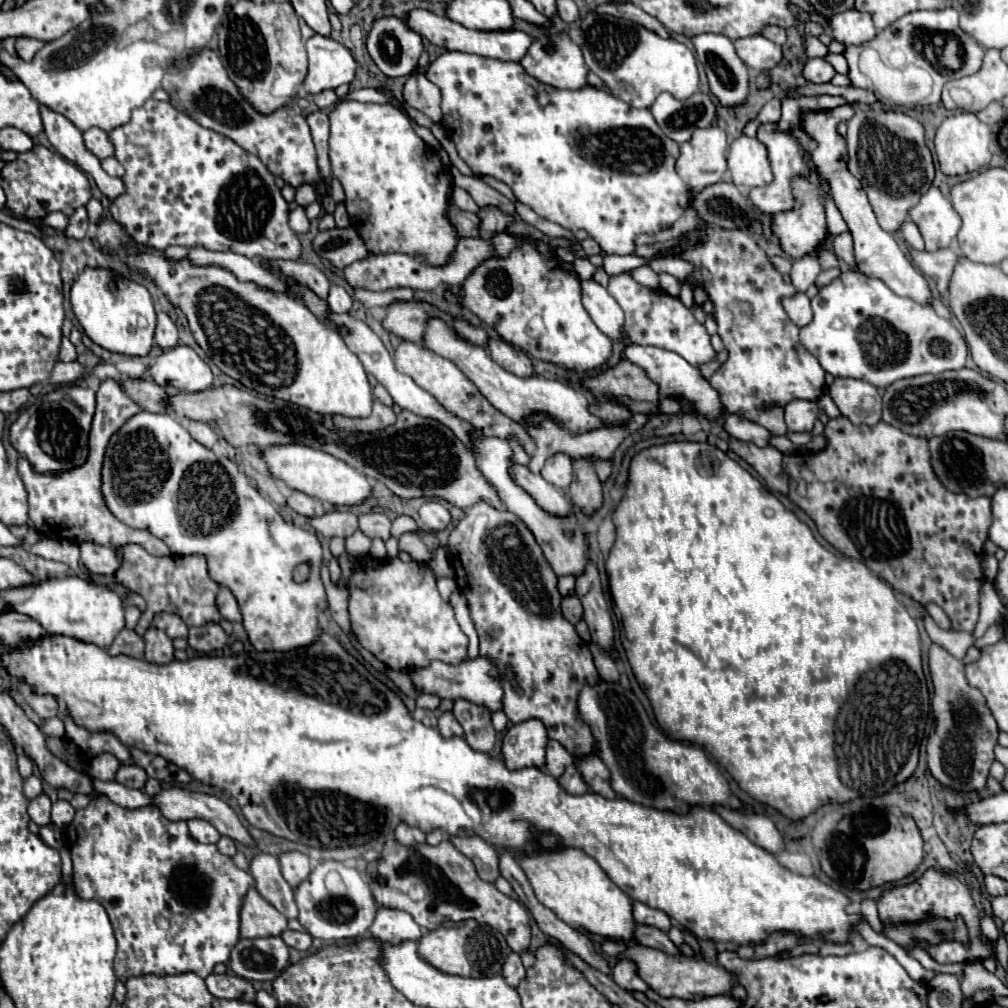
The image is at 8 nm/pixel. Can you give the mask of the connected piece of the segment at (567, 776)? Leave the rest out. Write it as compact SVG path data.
M570 765L570 767L564 771L564 775L558 779L558 783L560 783L560 787L562 787L566 793L572 793L572 795L582 795L582 793L588 791L588 785L582 781L576 765Z

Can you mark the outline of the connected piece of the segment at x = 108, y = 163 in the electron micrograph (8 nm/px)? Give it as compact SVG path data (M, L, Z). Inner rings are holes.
M108 157L102 161L102 169L108 173L108 175L114 175L114 177L122 177L124 175L124 167L114 159L114 157Z

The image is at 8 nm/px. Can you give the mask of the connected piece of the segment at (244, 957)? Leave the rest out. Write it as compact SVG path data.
M282 937L240 939L232 949L230 969L248 981L272 981L288 965L288 945Z

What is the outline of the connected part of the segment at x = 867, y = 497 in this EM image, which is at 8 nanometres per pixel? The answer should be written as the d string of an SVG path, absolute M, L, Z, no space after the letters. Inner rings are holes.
M840 415L826 423L824 437L828 445L818 453L784 455L782 467L790 477L788 499L808 513L818 533L834 549L864 563L872 573L886 579L896 591L912 597L916 603L940 605L950 617L954 631L972 633L980 613L978 591L984 581L980 563L984 557L982 547L992 525L992 499L972 499L966 493L948 491L932 469L928 441L902 433L884 421L878 421L874 427L852 425ZM796 477L808 481L808 497L798 497L794 493Z

